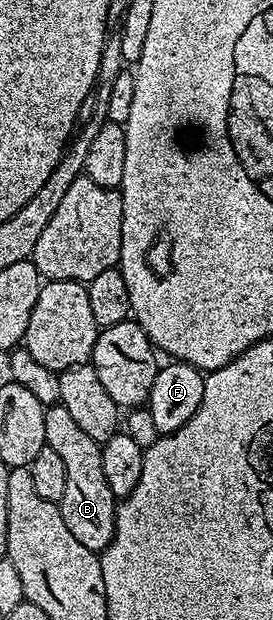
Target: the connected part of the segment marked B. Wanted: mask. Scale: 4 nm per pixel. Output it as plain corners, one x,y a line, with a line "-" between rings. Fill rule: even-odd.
60,404
46,407
44,420
46,444
64,459
64,496
58,503
58,510
64,516
64,524
72,531
72,536
84,544
84,548
101,552
114,539
116,528
116,499
108,480
104,480
104,464
100,464
102,447
92,436
86,435
72,420
68,408

